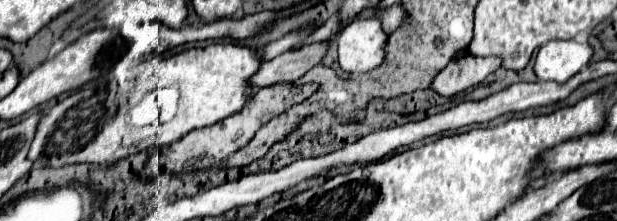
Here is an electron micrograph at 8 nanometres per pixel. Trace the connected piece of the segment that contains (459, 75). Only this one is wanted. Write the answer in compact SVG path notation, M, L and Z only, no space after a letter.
M464 54L460 60L448 62L432 80L430 88L444 96L452 98L462 90L468 90L472 86L478 86L488 74L498 70L502 64L500 56L474 56L474 54Z

